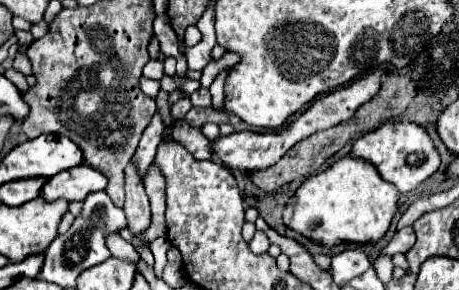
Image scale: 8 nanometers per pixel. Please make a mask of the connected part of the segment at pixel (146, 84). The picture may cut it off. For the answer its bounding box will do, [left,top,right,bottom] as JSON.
[139,77,159,97]

